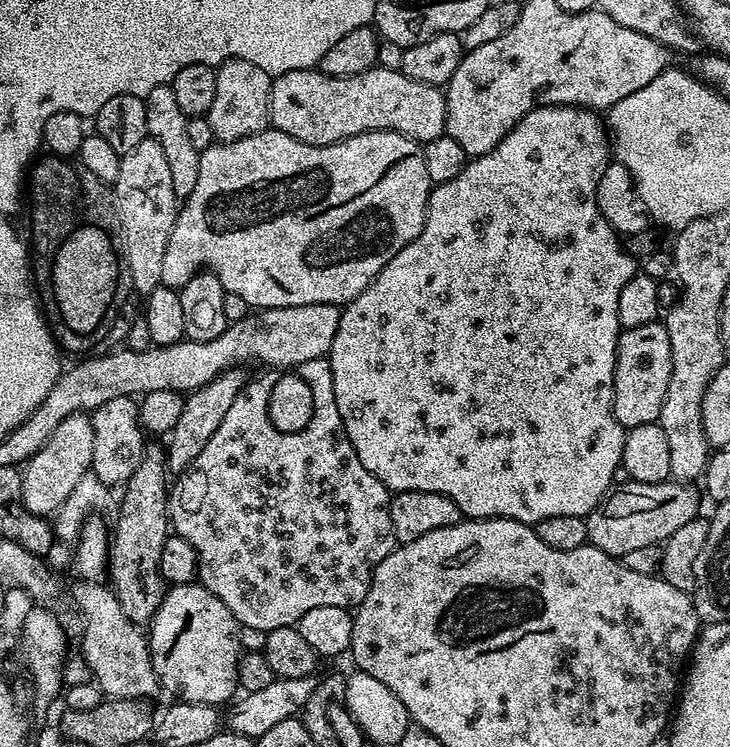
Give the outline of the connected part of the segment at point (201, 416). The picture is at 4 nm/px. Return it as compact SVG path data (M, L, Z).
M243 367L228 368L206 386L196 388L184 396L182 414L179 415L177 424L167 437L169 440L168 444L166 443L166 457L169 473L184 473L190 466L190 462L194 462L194 458L198 458L198 454L202 454L206 442L210 442L210 438L214 438L214 430L218 430L218 426L222 426L222 418L226 418L226 413L230 411L234 398L238 398L238 394L244 388L246 383L244 372Z

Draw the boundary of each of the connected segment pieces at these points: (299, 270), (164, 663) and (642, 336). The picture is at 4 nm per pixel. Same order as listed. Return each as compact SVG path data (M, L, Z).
M268 126L262 132L255 132L246 138L213 142L211 146L200 154L198 162L198 182L194 190L183 197L176 213L173 232L162 259L162 274L160 283L163 287L182 289L196 273L205 270L213 272L222 282L225 292L239 294L246 298L249 309L263 310L266 308L285 308L286 306L306 306L307 304L335 304L343 306L348 301L358 298L366 286L372 284L372 279L379 274L418 234L424 225L428 196L434 185L430 174L426 174L426 162L421 145L397 132L363 132L340 140L336 144L314 146L302 142L298 138L290 138L290 134L279 132L277 128Z
M203 584L171 585L146 632L159 687L173 692L177 701L227 705L238 692L236 679L242 655L240 629L230 610Z
M653 322L621 331L616 351L612 409L614 418L623 428L627 430L659 421L662 402L666 402L666 386L670 386L671 369L670 334L663 323Z

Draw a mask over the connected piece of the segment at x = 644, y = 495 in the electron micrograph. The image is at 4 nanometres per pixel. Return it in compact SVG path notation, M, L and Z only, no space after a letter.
M671 478L662 481L660 484L639 484L624 482L620 489L609 491L607 497L600 501L600 506L588 513L588 543L600 548L606 554L623 558L630 554L630 550L638 550L641 546L651 544L663 545L664 541L674 534L674 530L679 530L681 526L686 526L686 522L697 519L700 508L700 500L696 497L696 492L691 483L677 482Z

